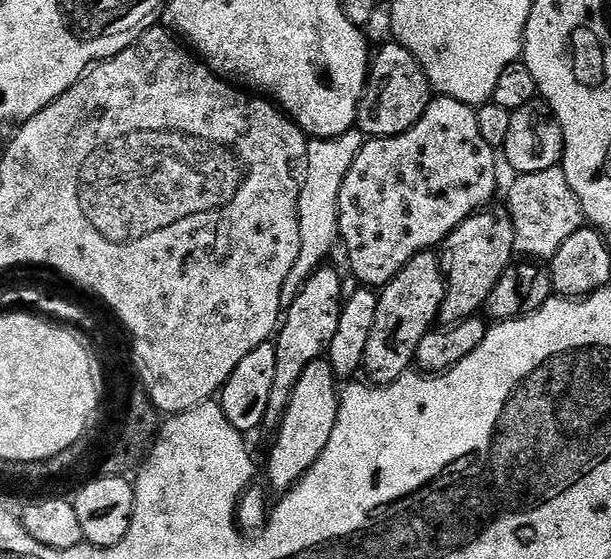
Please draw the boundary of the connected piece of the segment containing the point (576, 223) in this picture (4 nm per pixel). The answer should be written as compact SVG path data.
M560 165L542 172L521 174L514 180L507 209L514 220L515 251L535 260L549 260L560 250L561 244L586 223L580 198L573 192Z

